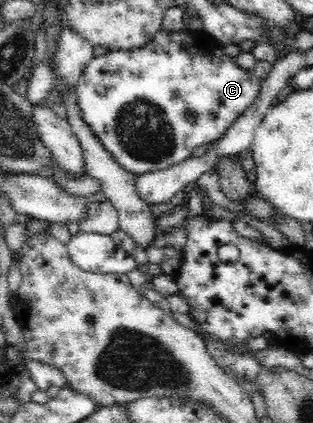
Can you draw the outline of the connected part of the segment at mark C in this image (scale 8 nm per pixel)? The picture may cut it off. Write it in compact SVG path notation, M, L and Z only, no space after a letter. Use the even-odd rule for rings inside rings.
M161 30L143 47L107 51L104 56L89 60L74 91L81 119L91 129L93 136L101 142L99 145L103 145L103 149L107 150L121 169L137 176L173 167L190 158L197 146L205 143L211 145L220 139L237 118L257 100L260 82L251 71L237 66L235 58L224 52L224 46L214 42L203 30L196 34L191 34L188 30L184 33ZM187 94L211 96L209 110L205 114L196 114L195 118L187 118Z

